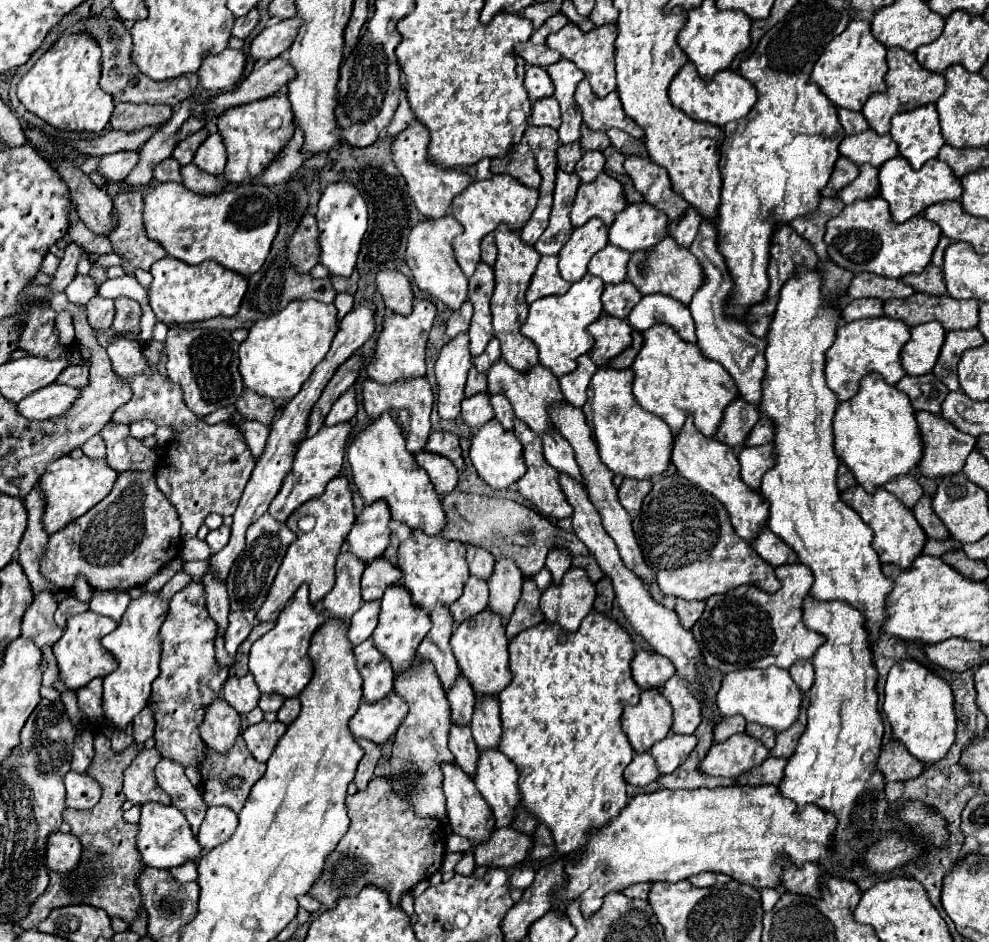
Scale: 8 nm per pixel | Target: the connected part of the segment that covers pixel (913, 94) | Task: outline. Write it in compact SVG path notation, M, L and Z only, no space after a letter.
M887 48L887 64L889 64L889 72L885 76L887 82L887 92L881 94L871 94L869 100L863 106L863 116L869 122L869 126L877 132L877 134L887 134L889 126L891 126L891 118L897 112L907 112L907 110L915 110L919 106L925 104L933 104L939 100L939 96L945 92L945 78L943 74L937 72L929 72L925 68L919 66L915 54L903 50L903 48Z

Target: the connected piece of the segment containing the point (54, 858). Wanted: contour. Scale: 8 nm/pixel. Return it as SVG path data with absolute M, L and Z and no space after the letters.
M53 832L47 840L45 864L57 872L69 872L75 868L81 856L81 844L73 834Z

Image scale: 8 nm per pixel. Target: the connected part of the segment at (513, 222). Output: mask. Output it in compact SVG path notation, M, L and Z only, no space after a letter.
M495 174L489 180L475 180L459 196L453 198L451 214L463 226L463 234L453 240L453 250L455 250L457 264L461 266L463 274L467 278L473 276L475 266L479 264L479 244L481 244L483 236L493 232L497 228L497 224L501 224L501 222L505 222L509 228L523 228L523 224L531 218L537 198L539 198L537 190L523 186L509 174Z

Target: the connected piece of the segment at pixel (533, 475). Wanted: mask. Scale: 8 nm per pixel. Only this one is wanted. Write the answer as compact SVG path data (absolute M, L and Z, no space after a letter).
M515 418L515 426L513 426L513 432L517 436L517 440L523 444L523 458L525 458L525 466L527 466L527 472L525 476L517 482L517 488L519 488L519 494L523 498L527 498L529 502L533 502L537 506L539 512L547 514L547 516L553 516L553 518L569 518L573 514L573 508L569 506L563 490L559 488L557 484L557 478L559 478L559 472L555 468L551 468L545 458L543 458L543 448L541 448L541 438L539 434L535 434L523 420Z

